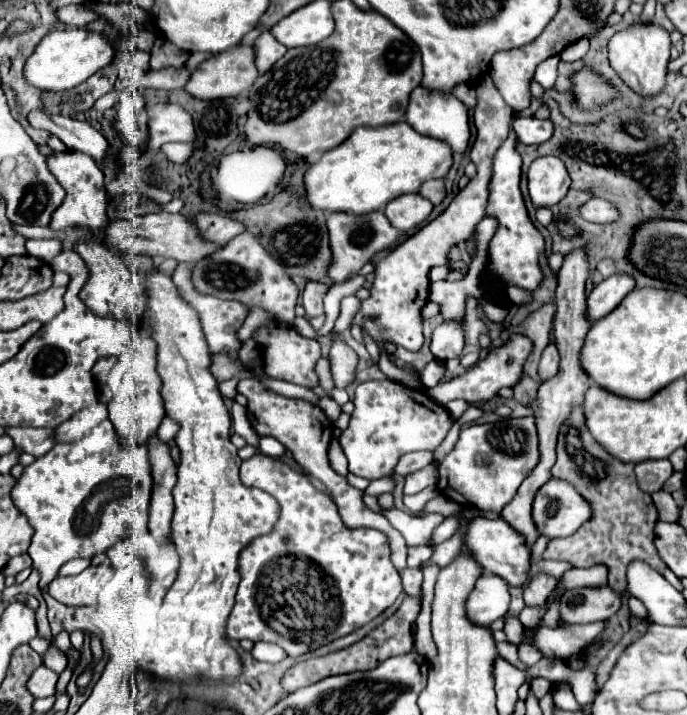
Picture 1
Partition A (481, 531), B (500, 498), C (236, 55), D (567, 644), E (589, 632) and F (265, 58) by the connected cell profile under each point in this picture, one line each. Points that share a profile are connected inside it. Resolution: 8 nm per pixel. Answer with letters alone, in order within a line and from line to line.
A
B
C
D E
F

